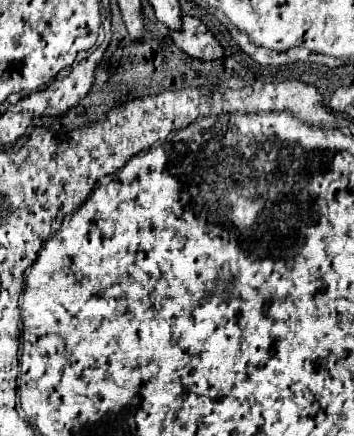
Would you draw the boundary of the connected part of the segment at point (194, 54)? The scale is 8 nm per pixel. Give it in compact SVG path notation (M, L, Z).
M181 16L181 30L179 32L171 30L171 38L191 58L199 60L223 58L223 46L217 42L213 32L197 18Z

